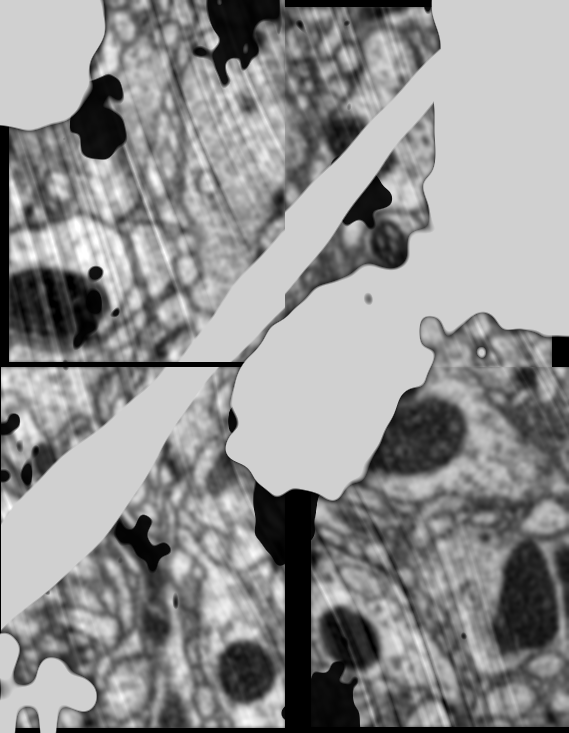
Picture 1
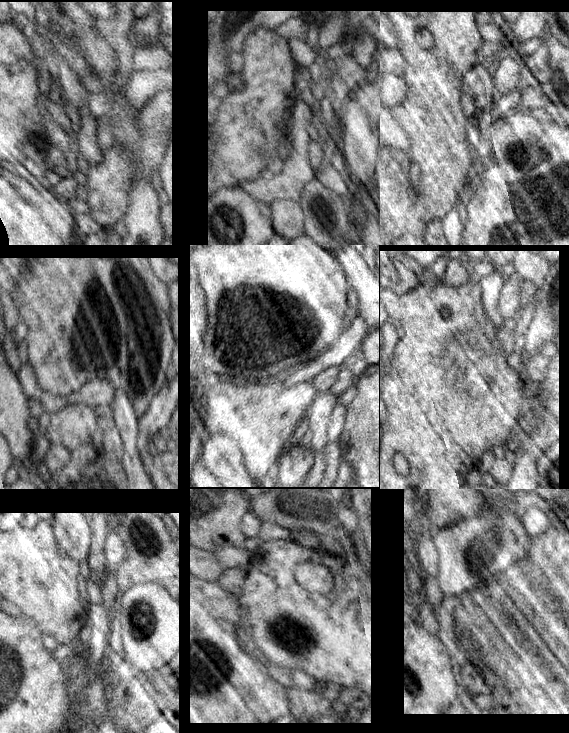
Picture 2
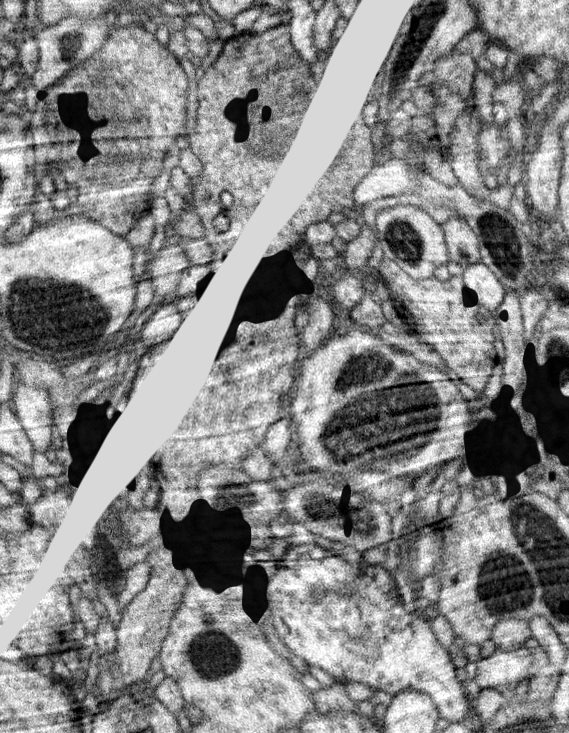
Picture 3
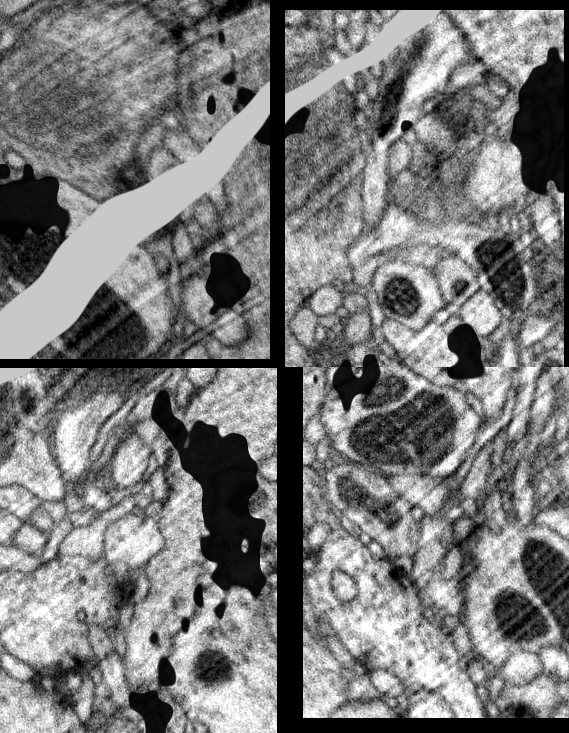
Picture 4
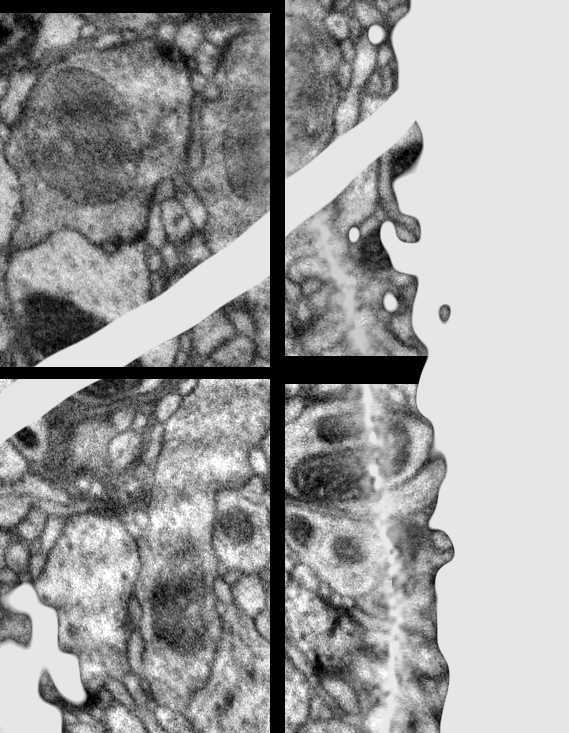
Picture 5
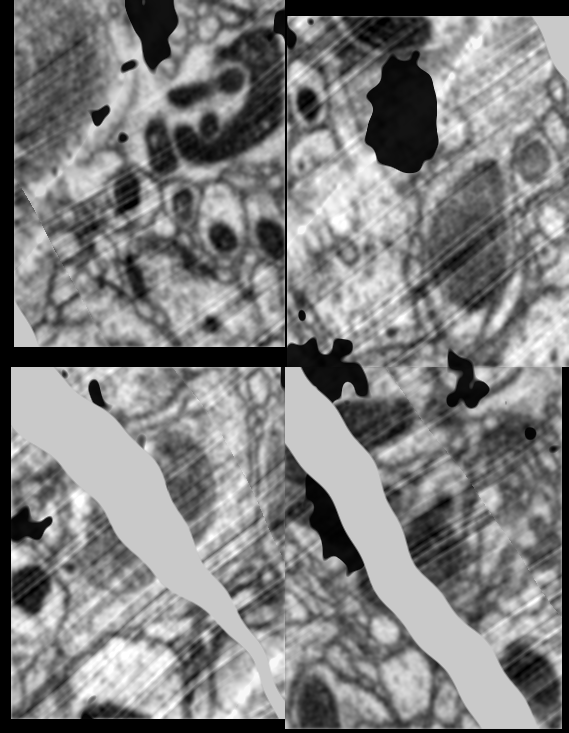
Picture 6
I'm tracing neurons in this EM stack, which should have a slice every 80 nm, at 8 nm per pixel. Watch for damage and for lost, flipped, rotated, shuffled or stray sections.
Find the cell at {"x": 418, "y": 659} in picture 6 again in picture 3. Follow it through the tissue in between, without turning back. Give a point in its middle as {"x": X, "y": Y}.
{"x": 411, "y": 726}

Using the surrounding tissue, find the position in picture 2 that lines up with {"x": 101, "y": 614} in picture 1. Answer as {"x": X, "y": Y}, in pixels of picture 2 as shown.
{"x": 60, "y": 115}

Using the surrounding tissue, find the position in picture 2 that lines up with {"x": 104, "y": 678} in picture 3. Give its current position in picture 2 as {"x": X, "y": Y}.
{"x": 101, "y": 197}

